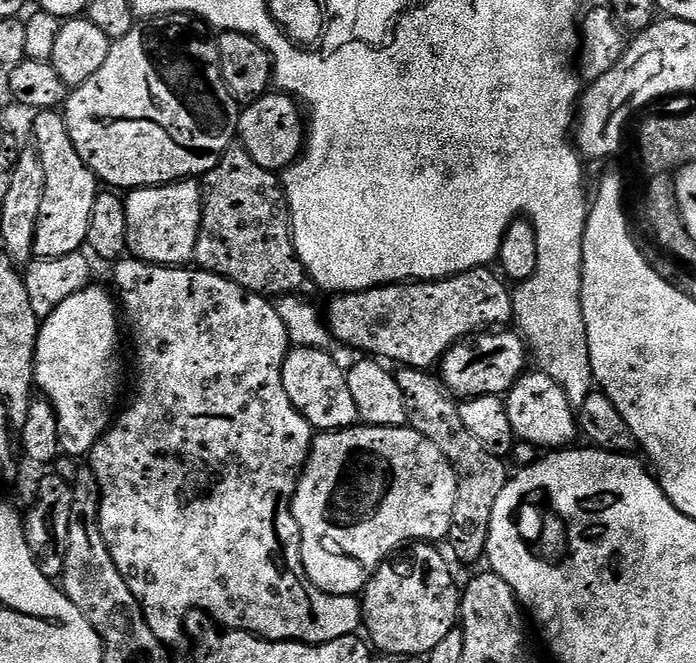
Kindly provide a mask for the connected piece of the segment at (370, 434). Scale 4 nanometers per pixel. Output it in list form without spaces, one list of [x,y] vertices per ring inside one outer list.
[[[353,426],[341,428],[339,432],[320,432],[312,441],[312,450],[308,453],[308,461],[304,464],[304,471],[300,473],[300,481],[292,499],[292,513],[300,527],[302,538],[302,562],[310,582],[318,586],[323,592],[335,596],[356,596],[363,593],[368,580],[380,569],[380,565],[389,559],[388,556],[395,548],[408,544],[411,540],[441,540],[447,537],[454,518],[455,498],[458,496],[456,474],[453,464],[444,457],[442,450],[430,442],[422,434],[418,434],[410,426],[402,428],[373,428],[371,426]]]

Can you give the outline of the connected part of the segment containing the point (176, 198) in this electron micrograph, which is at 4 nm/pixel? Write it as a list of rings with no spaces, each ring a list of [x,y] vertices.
[[[195,179],[177,180],[174,184],[158,184],[154,188],[133,188],[123,197],[123,201],[128,227],[126,248],[135,259],[144,260],[147,264],[184,266],[195,257],[204,209],[204,193]]]

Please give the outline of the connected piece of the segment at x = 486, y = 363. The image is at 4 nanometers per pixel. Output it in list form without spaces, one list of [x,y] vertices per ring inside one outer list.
[[[488,330],[460,341],[444,355],[438,365],[438,375],[447,391],[456,398],[471,398],[474,396],[504,396],[514,386],[514,382],[526,371],[524,363],[529,362],[530,352],[526,347],[524,336],[513,330]]]

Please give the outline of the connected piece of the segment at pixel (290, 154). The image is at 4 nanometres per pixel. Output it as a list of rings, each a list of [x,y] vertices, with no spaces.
[[[272,90],[241,111],[238,140],[258,166],[279,173],[300,159],[306,143],[306,120],[301,113],[300,116],[296,113],[296,108],[298,104],[293,97]]]

